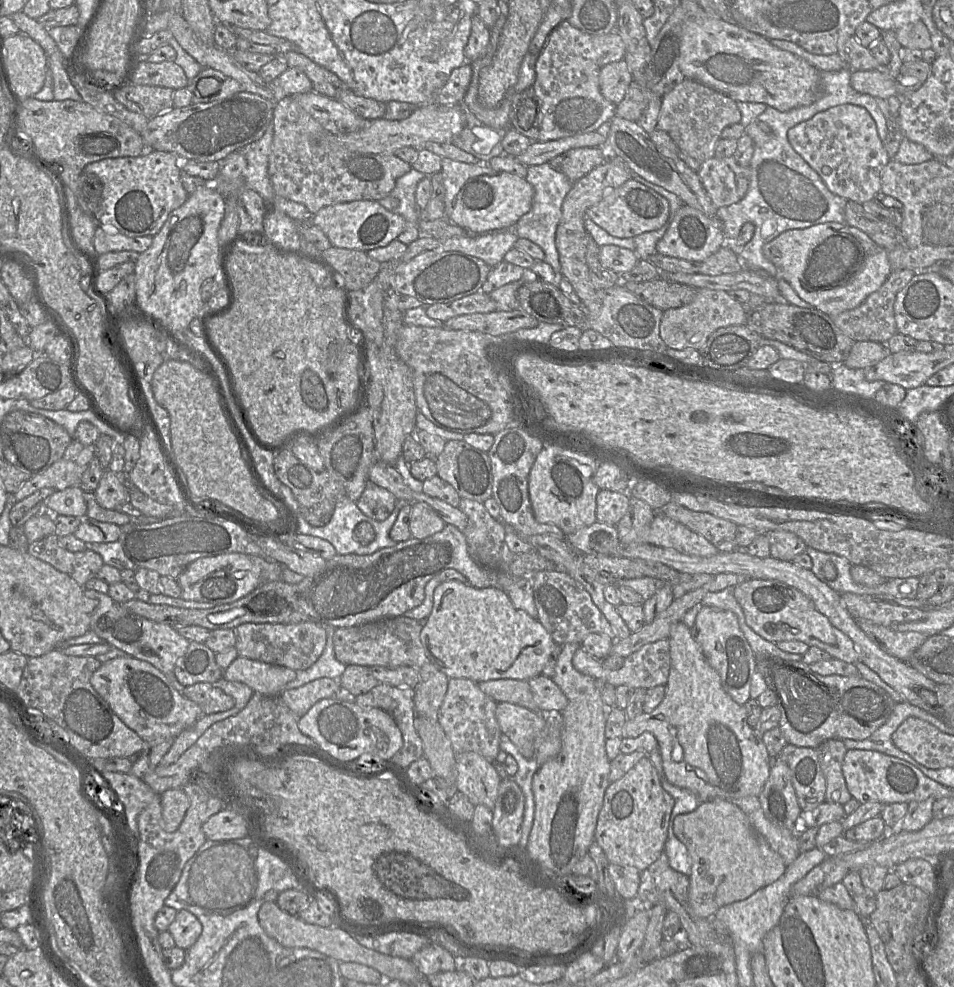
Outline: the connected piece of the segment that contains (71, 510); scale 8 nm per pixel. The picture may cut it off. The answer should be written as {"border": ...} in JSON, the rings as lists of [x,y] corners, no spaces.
{"border":[[[79,485],[55,491],[45,500],[45,511],[53,515],[86,517],[87,505],[83,493]]]}

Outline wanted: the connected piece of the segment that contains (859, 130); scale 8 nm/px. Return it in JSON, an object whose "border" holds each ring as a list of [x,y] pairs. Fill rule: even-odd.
{"border":[[[853,104],[831,107],[790,128],[787,139],[833,194],[863,204],[872,201],[881,192],[882,173],[892,158],[886,150],[886,144],[879,138],[876,123],[867,109]]]}

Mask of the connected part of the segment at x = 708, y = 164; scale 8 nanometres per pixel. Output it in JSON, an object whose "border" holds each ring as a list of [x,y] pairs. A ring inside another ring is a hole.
{"border":[[[713,156],[701,163],[697,174],[716,209],[737,203],[749,188],[750,167],[739,165],[734,156]]]}

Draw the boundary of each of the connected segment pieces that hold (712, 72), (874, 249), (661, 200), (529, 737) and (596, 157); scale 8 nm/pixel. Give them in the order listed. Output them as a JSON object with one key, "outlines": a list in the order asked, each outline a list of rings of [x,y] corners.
{"outlines":[[[[689,18],[682,27],[680,70],[685,78],[697,80],[736,102],[764,103],[779,111],[807,106],[819,97],[820,72],[799,56],[776,47],[766,37],[720,18],[694,20]]],[[[825,222],[784,231],[764,244],[762,253],[802,300],[828,316],[858,307],[892,272],[888,250],[846,223]]],[[[633,178],[618,188],[608,191],[600,202],[587,211],[587,217],[617,238],[634,238],[640,234],[660,229],[668,216],[668,200]]],[[[498,702],[495,715],[502,733],[515,744],[519,752],[527,759],[534,758],[534,740],[546,726],[546,714],[509,702]]],[[[584,147],[560,154],[549,163],[553,169],[563,173],[572,183],[575,183],[606,160],[605,148]]]]}

